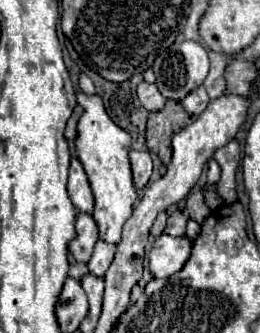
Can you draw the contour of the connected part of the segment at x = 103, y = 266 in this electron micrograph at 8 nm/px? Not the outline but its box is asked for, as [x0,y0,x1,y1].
[88,240,116,278]

